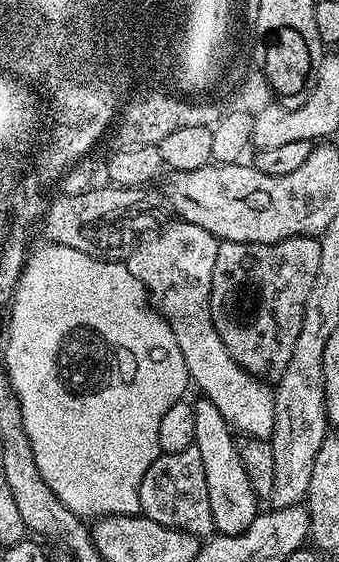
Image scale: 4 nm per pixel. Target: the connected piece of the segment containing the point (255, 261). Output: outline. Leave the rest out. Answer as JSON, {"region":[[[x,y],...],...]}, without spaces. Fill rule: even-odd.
{"region":[[[311,235],[278,243],[218,242],[209,312],[227,353],[247,373],[262,381],[276,381],[287,369],[320,256],[321,240]]]}

